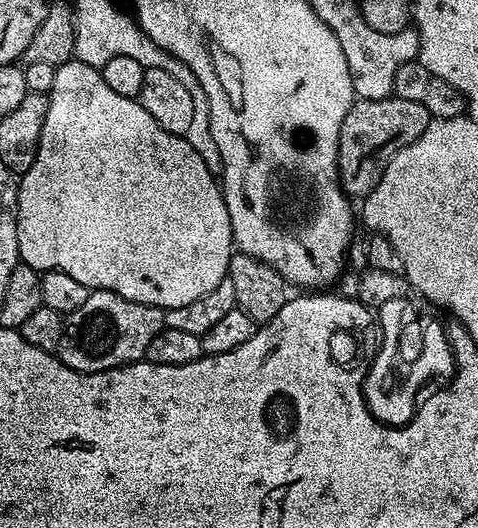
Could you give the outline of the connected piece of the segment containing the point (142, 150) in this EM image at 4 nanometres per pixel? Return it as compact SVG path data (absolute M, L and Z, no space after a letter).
M76 57L56 68L54 84L47 96L46 120L43 122L34 164L20 176L17 188L20 262L39 273L62 271L94 291L114 291L119 297L162 309L191 305L191 301L199 301L199 297L211 293L211 289L215 289L215 285L222 283L229 274L229 262L235 254L235 244L231 233L231 217L227 217L225 195L221 191L218 176L209 168L207 161L203 161L203 157L191 149L185 136L167 133L167 129L163 129L163 125L159 125L159 121L155 121L155 117L143 109L140 101L115 93L107 86L107 81L103 81L98 68L80 63Z

